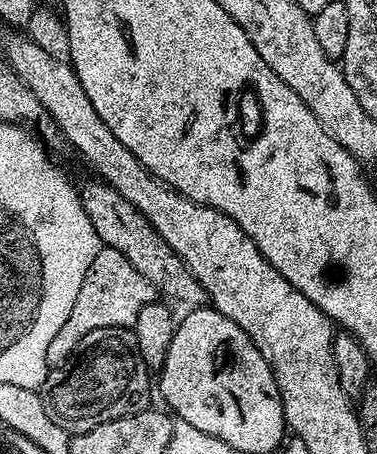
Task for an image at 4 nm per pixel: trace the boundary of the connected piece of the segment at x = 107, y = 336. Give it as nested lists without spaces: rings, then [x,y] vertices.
[[[124,326],[95,328],[95,332],[87,332],[87,336],[79,340],[72,361],[64,367],[63,372],[54,373],[51,380],[46,381],[40,396],[47,416],[51,416],[52,422],[59,424],[59,428],[63,428],[72,436],[87,432],[99,424],[107,424],[107,420],[119,420],[128,414],[150,409],[149,377],[149,365],[139,352],[132,329]]]

